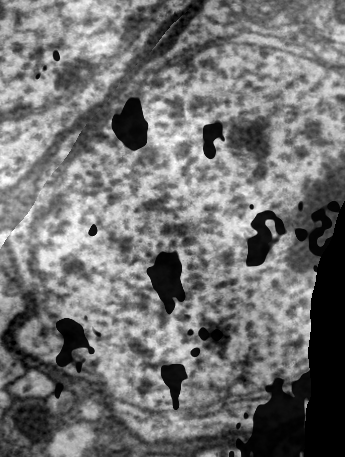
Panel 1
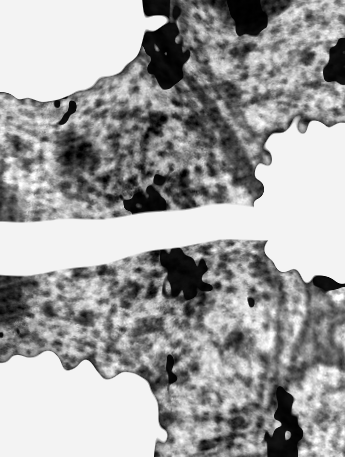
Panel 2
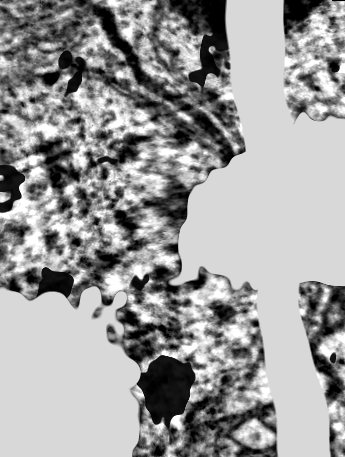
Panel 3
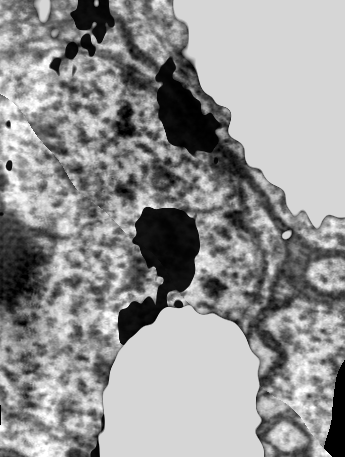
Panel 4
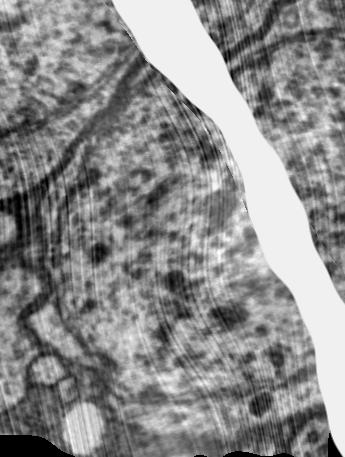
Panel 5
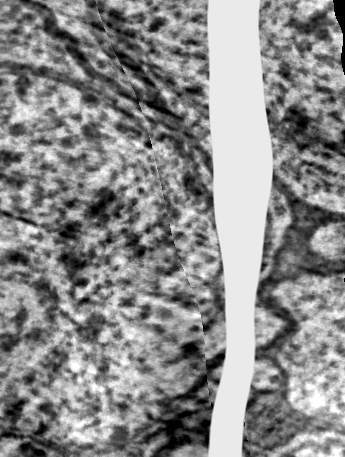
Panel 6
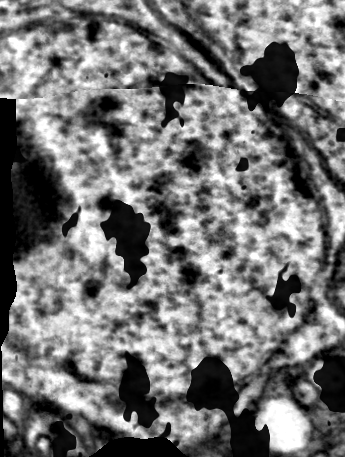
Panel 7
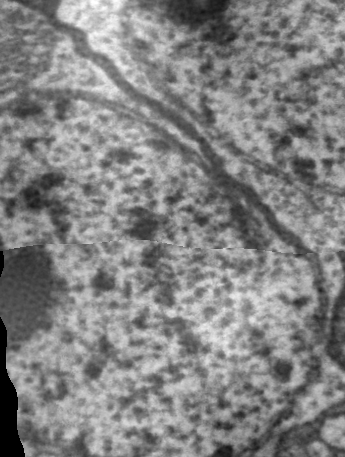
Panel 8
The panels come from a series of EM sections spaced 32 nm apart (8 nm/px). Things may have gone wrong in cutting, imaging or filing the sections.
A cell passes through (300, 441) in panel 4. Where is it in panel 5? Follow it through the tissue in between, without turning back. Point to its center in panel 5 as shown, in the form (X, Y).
(47, 370)

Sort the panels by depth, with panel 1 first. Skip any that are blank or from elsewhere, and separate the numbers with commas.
1, 2, 3, 4, 5, 6, 7, 8

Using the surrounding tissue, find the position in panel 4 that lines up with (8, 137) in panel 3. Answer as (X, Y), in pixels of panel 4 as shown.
(25, 144)

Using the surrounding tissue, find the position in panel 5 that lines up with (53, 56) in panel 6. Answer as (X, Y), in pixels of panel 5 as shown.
(294, 21)

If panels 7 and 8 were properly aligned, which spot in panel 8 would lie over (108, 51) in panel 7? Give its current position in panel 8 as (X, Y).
(78, 128)

